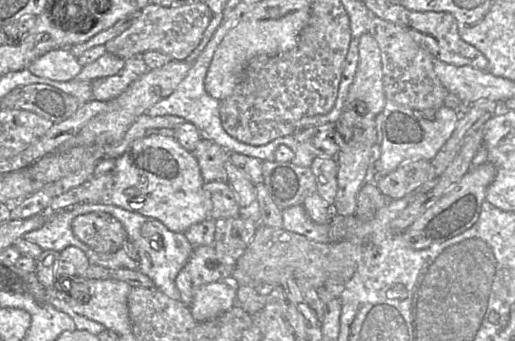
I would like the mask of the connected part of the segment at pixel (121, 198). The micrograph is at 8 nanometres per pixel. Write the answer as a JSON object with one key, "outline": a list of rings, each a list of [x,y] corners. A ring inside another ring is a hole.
{"outline":[[[154,134],[138,139],[115,161],[114,184],[108,202],[127,211],[155,218],[169,230],[184,233],[193,224],[211,218],[212,201],[204,189],[197,159],[171,136]]]}

